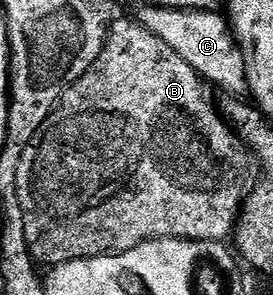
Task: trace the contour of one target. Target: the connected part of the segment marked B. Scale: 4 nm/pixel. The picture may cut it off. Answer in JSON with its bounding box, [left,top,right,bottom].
[17,21,255,268]

